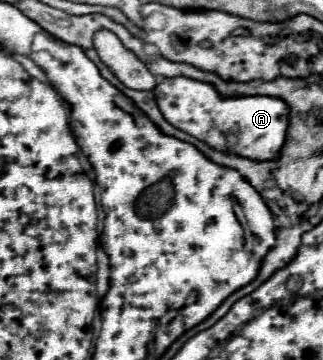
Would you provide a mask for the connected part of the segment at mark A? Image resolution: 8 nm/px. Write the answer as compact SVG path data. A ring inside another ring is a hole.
M163 78L155 86L155 98L165 120L203 140L215 150L233 152L253 160L271 160L279 156L279 150L285 142L287 130L287 104L279 98L269 96L247 96L247 98L219 98L215 88L205 82L191 78Z

